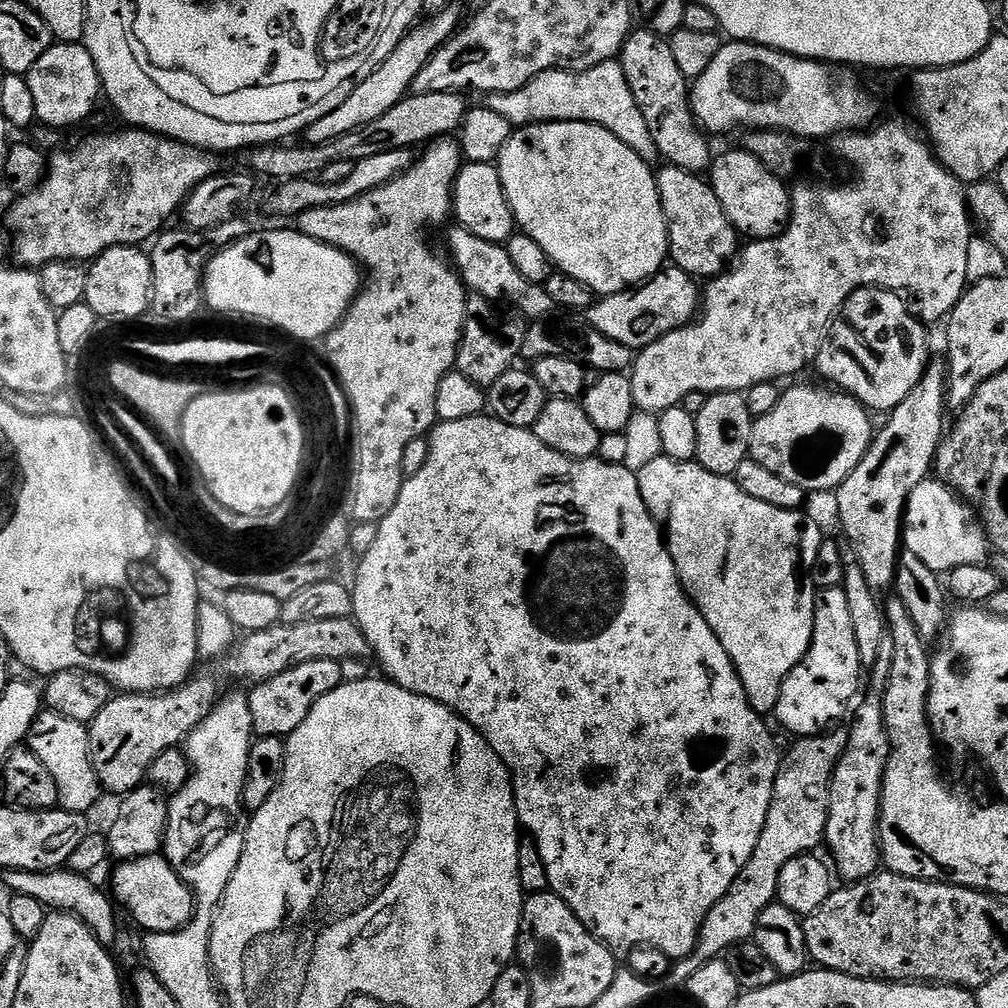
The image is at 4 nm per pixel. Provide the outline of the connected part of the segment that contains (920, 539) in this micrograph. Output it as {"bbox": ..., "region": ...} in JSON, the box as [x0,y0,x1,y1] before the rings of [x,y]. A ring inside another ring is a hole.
{"bbox":[902,478,990,574],"region":[[[936,478],[922,481],[914,494],[910,494],[904,511],[902,544],[906,551],[926,562],[926,566],[938,574],[949,574],[960,566],[983,565],[990,553],[988,537],[984,535],[976,513]]]}

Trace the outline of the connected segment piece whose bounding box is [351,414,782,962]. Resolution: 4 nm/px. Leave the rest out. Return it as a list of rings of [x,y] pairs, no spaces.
[[[481,414],[474,418],[458,418],[458,422],[439,421],[433,427],[427,437],[428,453],[426,463],[418,474],[407,477],[398,494],[398,502],[394,502],[394,510],[386,514],[378,524],[378,538],[374,541],[374,546],[365,556],[359,557],[360,569],[356,572],[356,584],[351,585],[352,590],[352,616],[356,625],[362,630],[366,638],[369,649],[380,659],[380,664],[384,667],[383,675],[391,680],[393,684],[402,686],[419,696],[430,698],[442,706],[446,706],[452,712],[457,712],[498,754],[498,758],[508,768],[508,777],[512,780],[512,793],[516,803],[516,817],[520,819],[520,827],[538,846],[538,854],[542,854],[542,862],[546,866],[546,878],[551,891],[570,906],[570,910],[590,930],[590,934],[596,939],[601,940],[612,955],[623,958],[627,952],[632,952],[635,948],[640,948],[643,944],[649,944],[652,948],[657,948],[664,956],[669,956],[672,962],[685,960],[692,955],[697,942],[700,941],[700,931],[706,922],[706,914],[730,890],[730,886],[738,879],[740,872],[750,862],[750,854],[754,854],[754,846],[758,846],[758,838],[762,838],[762,830],[766,826],[766,814],[770,810],[770,802],[774,794],[774,782],[780,769],[782,752],[776,749],[776,740],[772,737],[772,732],[768,729],[769,721],[760,716],[750,706],[746,698],[746,690],[730,662],[730,654],[722,650],[722,642],[710,630],[706,618],[692,604],[692,599],[684,592],[684,587],[680,581],[678,570],[674,566],[674,558],[670,558],[666,537],[661,525],[656,523],[655,518],[646,510],[646,502],[642,502],[642,490],[638,486],[638,475],[625,468],[623,463],[607,464],[601,458],[591,460],[575,460],[569,456],[558,454],[550,450],[534,435],[530,428],[519,428],[518,426],[506,426],[506,422],[497,420],[491,414]]]

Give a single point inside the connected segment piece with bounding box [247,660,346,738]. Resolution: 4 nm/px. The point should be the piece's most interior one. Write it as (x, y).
(278, 706)

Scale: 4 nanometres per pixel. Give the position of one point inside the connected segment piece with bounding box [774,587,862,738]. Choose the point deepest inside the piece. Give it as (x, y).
(815, 696)

